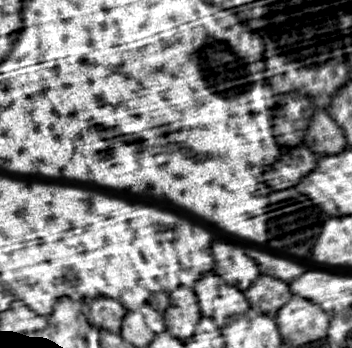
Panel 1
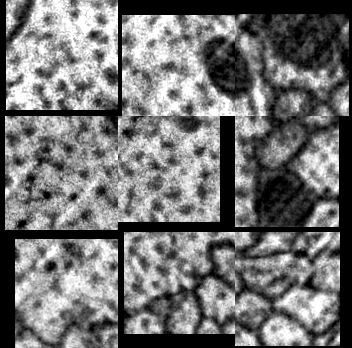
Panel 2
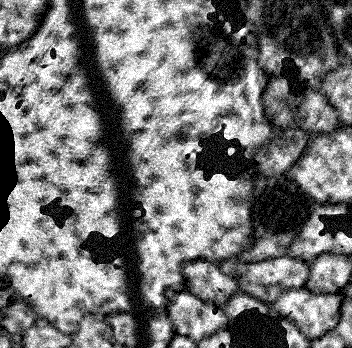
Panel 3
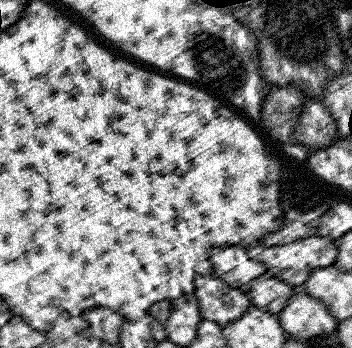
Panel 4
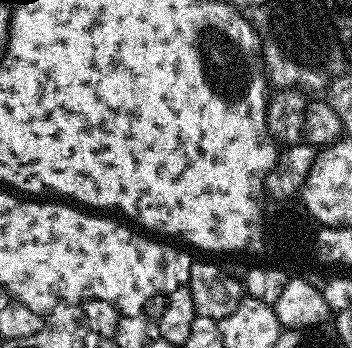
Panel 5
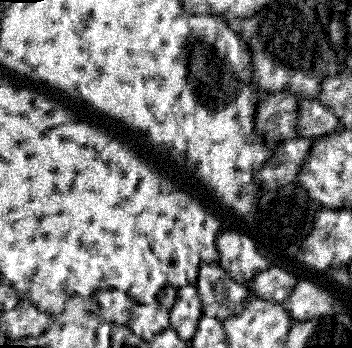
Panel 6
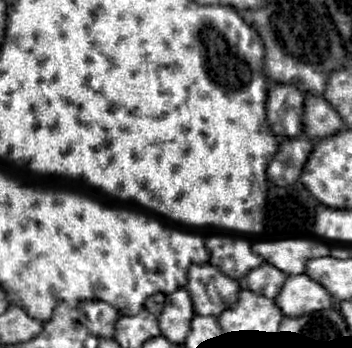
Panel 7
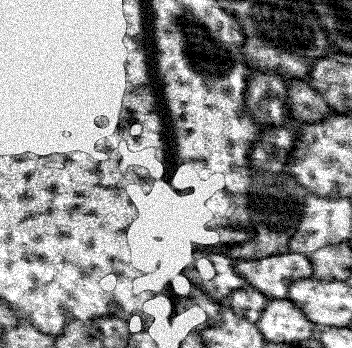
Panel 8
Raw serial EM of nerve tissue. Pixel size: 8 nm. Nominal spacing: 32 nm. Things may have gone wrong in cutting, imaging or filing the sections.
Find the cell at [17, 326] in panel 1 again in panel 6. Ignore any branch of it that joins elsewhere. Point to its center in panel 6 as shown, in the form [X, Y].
[24, 321]

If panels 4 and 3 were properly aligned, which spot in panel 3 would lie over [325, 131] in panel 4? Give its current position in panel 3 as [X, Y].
[326, 117]

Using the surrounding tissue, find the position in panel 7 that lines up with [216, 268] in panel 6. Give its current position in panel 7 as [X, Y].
[209, 268]

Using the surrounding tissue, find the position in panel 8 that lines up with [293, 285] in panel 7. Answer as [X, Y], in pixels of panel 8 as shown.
[275, 311]

